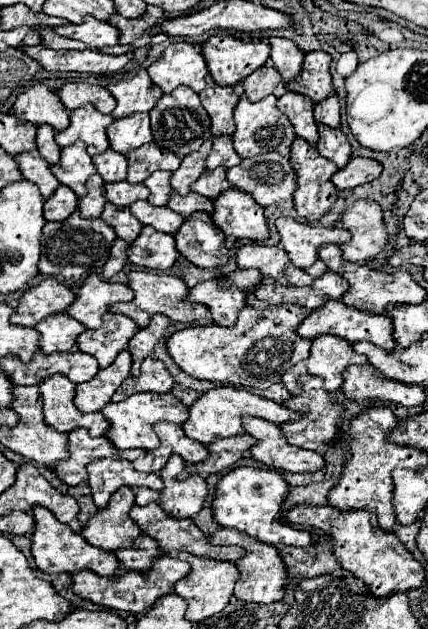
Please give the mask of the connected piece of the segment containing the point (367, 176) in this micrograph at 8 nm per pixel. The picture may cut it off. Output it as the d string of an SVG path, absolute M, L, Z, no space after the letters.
M354 157L350 159L350 163L344 169L338 169L332 177L332 183L344 191L344 189L354 189L358 185L370 183L374 179L378 179L382 173L382 165L378 161L372 159L364 159L364 157Z

